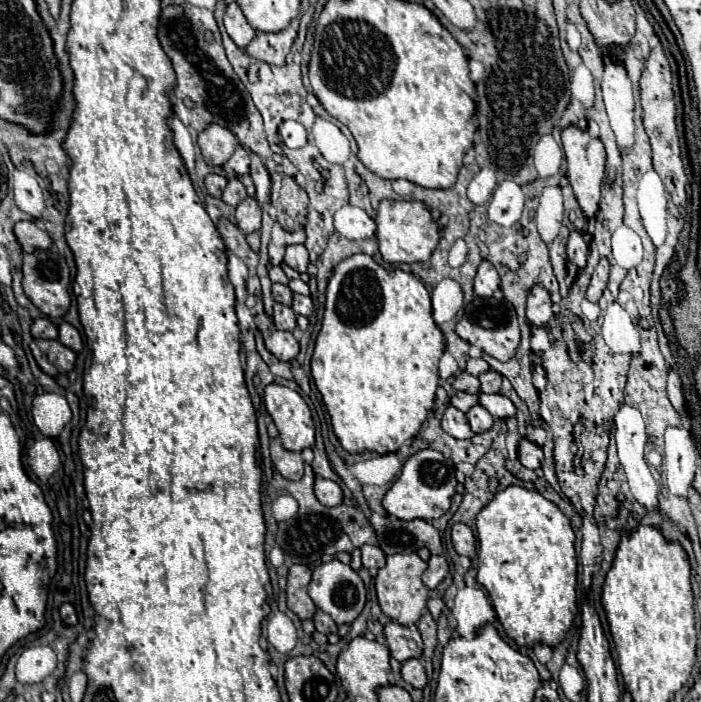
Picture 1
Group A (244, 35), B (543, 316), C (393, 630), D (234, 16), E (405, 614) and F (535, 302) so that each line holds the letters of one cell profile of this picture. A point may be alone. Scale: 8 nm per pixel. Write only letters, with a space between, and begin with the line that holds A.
A D
B F
C
E

